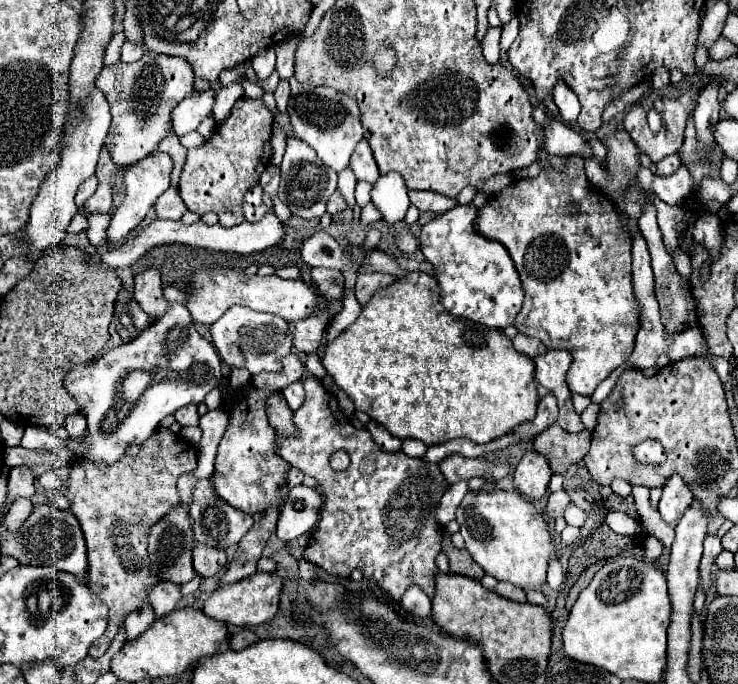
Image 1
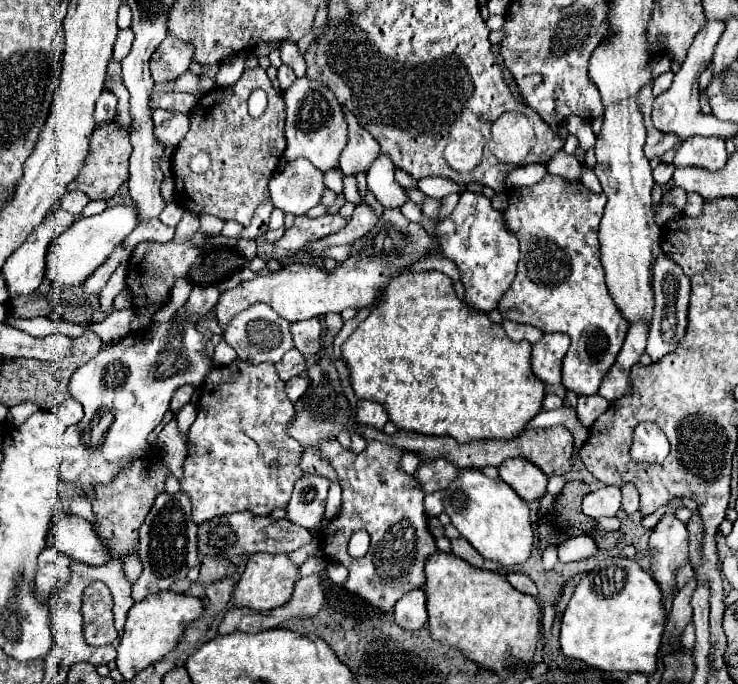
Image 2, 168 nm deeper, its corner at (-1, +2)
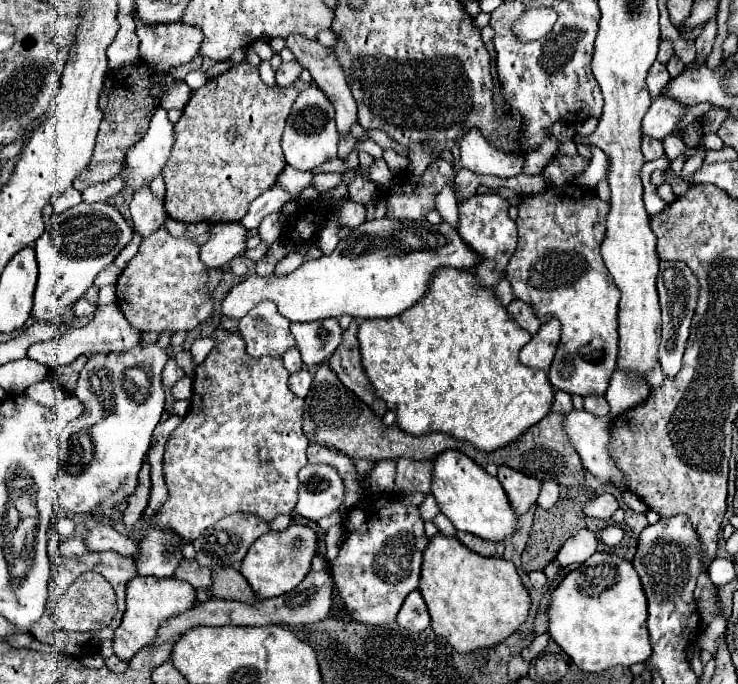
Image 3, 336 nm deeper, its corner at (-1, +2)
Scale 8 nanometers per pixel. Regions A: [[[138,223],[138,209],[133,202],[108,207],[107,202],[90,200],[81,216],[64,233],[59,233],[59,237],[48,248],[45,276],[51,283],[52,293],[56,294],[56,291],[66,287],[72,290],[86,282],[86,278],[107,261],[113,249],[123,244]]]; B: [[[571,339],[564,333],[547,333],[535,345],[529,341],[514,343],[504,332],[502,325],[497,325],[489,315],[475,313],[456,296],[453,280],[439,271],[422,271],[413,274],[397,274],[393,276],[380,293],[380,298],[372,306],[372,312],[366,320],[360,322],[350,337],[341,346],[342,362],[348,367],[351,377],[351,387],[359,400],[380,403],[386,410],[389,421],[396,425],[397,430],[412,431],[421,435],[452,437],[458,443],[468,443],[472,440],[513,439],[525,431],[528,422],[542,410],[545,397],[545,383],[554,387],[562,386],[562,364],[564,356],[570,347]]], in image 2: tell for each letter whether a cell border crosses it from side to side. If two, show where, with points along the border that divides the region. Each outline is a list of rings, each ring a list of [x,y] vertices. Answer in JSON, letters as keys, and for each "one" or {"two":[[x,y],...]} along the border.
{"A":{"two":[[108,207],[92,216],[81,216]]},"B":{"two":[[532,345],[530,349],[531,369],[533,374],[544,384]]}}

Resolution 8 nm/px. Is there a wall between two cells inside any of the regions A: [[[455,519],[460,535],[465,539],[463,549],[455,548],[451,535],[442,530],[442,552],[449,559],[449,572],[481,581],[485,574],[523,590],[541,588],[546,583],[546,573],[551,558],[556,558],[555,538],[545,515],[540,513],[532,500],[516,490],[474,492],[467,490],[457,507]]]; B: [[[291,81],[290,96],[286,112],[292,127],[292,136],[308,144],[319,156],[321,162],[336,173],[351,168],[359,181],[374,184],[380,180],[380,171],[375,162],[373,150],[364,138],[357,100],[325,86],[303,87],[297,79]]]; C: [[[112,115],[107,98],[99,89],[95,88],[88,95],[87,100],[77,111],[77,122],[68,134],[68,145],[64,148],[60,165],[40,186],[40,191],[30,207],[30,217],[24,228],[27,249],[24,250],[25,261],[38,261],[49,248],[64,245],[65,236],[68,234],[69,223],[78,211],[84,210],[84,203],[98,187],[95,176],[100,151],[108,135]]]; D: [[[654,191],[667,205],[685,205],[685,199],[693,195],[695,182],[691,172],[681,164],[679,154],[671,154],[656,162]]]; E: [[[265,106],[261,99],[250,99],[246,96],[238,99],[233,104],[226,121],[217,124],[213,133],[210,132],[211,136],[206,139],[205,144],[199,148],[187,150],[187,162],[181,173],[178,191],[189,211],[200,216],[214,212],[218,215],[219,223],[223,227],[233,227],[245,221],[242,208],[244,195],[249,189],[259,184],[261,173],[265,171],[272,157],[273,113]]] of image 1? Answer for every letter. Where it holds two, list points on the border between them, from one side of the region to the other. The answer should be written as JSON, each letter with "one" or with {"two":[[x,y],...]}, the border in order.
{"A":{"two":[[463,548],[474,561],[486,573]]},"B":{"two":[[363,137],[350,154],[348,167]]},"C":{"two":[[94,176],[88,177],[75,193],[74,205],[79,210]]},"D":{"two":[[681,164],[676,170],[666,176],[655,174]]},"E":"one"}

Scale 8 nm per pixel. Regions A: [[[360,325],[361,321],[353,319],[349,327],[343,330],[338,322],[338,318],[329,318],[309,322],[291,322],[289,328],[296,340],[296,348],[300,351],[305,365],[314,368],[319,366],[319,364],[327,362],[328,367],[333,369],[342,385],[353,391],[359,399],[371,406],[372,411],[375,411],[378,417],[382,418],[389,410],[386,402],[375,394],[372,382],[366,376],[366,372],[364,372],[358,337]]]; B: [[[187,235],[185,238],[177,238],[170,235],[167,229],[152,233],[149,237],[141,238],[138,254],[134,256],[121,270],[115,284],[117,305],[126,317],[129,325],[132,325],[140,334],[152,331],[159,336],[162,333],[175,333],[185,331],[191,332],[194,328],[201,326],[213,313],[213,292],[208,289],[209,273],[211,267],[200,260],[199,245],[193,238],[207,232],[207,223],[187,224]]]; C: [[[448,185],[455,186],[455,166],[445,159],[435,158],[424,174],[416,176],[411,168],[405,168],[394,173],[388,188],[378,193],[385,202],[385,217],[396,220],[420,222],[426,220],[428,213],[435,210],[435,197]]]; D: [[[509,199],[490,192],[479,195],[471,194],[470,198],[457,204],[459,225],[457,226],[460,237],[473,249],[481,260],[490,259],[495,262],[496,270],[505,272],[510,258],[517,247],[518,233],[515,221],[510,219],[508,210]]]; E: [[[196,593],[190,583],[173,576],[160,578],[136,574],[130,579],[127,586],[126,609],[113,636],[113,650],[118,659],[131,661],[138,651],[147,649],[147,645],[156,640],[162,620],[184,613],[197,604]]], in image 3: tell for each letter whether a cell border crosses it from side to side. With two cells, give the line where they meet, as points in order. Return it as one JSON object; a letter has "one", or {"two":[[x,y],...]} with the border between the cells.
{"A":{"two":[[343,330],[341,340],[327,361]]},"B":"one","C":"one","D":"one","E":"one"}

